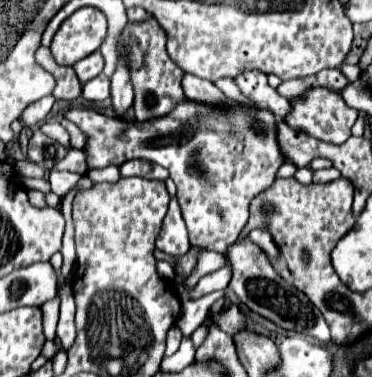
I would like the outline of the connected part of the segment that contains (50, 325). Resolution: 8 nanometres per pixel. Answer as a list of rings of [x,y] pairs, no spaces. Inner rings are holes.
[[[60,297],[42,305],[42,325],[44,325],[44,337],[46,339],[54,339],[54,335],[56,335],[58,307],[60,307]]]

